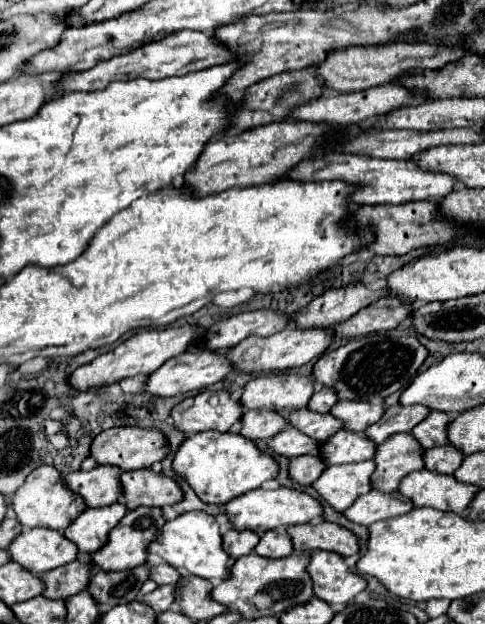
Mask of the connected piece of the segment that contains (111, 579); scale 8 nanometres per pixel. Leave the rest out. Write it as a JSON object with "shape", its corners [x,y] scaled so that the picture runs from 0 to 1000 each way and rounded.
{"shape":[[[291,904],[270,913],[237,913],[237,917],[216,917],[200,910],[188,923],[184,949],[188,955],[208,968],[208,974],[229,974],[241,968],[262,968],[282,962],[291,936],[307,929],[307,913],[311,904]]]}

